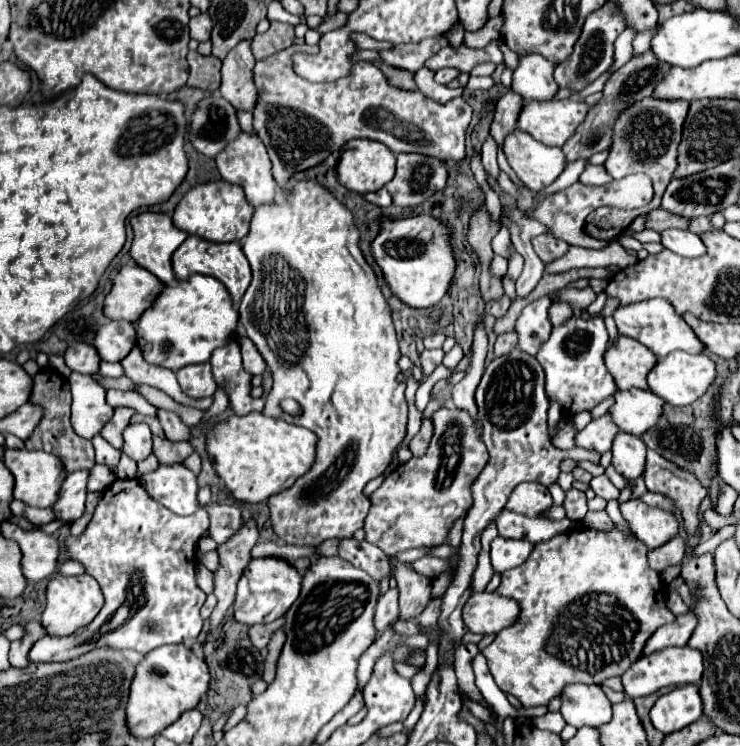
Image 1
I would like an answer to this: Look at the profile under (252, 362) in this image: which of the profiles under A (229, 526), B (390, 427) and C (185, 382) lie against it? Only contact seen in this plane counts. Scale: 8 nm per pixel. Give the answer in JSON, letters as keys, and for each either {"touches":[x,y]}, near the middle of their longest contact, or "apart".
{"A":"apart","B":{"touches":[256,348]},"C":"apart"}

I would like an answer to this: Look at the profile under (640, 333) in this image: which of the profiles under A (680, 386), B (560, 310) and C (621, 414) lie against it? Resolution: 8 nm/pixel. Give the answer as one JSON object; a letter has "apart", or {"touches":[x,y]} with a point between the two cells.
{"A":{"touches":[680,350]},"B":"apart","C":"apart"}

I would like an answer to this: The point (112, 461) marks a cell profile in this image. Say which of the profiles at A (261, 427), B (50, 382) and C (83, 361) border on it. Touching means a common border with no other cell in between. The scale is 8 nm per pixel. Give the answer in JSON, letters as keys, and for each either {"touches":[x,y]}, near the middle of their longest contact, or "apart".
{"A":"apart","B":{"touches":[94,451]},"C":"apart"}

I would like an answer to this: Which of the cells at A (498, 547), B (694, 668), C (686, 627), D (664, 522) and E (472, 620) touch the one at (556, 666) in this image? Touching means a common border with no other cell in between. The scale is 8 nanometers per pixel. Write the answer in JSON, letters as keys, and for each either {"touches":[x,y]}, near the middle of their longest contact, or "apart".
{"A":{"touches":[521,564]},"B":{"touches":[631,664]},"C":{"touches":[654,631]},"D":{"touches":[642,542]},"E":{"touches":[518,609]}}

